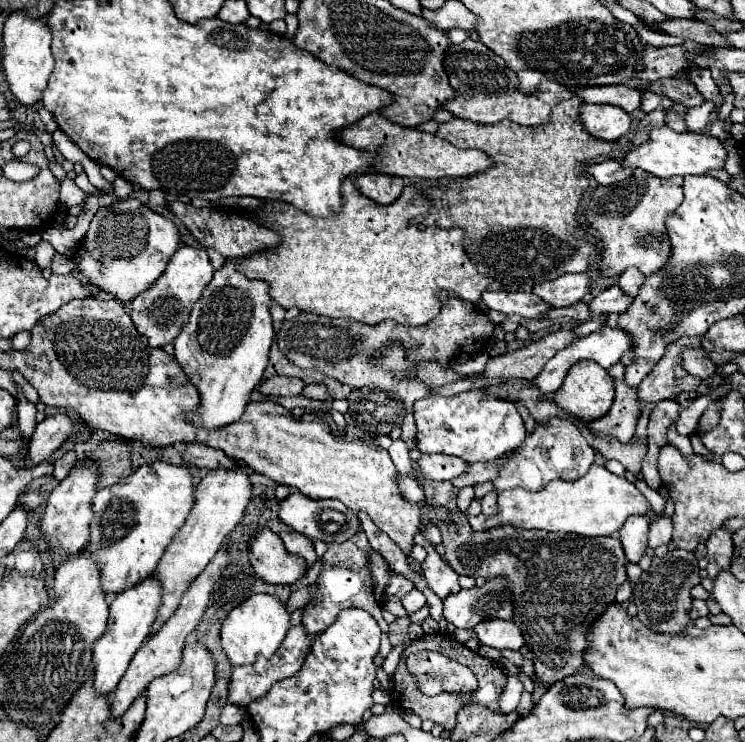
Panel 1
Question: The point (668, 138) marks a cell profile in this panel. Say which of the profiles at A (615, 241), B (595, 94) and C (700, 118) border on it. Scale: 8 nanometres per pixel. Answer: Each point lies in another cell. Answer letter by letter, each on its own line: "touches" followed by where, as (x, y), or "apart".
A: touches (655, 175)
B: apart
C: touches (695, 132)

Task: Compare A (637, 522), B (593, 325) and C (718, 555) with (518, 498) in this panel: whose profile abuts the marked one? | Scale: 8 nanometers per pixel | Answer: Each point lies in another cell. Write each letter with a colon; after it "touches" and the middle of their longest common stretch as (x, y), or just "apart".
A: touches (628, 518)
B: apart
C: apart

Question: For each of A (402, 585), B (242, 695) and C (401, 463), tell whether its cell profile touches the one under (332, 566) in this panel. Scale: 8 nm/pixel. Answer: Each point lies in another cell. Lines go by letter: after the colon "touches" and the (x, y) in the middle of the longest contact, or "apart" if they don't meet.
A: touches (389, 583)
B: touches (305, 631)
C: apart

